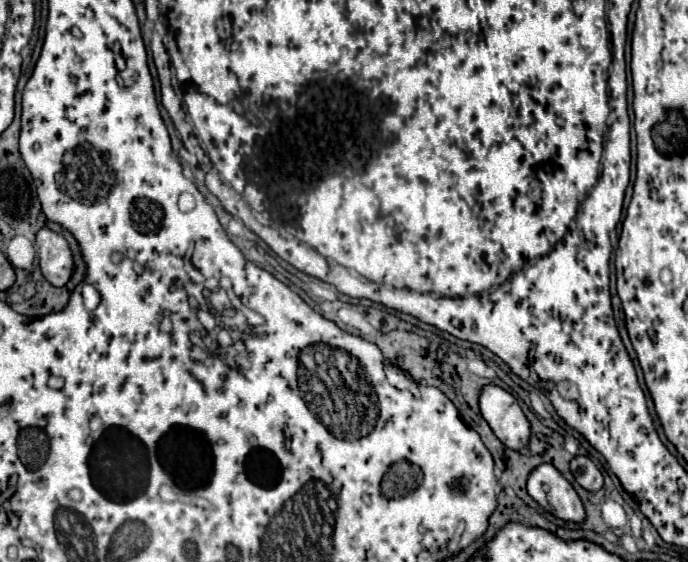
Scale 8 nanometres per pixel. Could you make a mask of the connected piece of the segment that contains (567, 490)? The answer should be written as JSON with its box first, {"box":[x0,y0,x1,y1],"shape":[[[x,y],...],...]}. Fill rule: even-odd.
{"box":[526,464,584,522],"shape":[[[540,464],[530,472],[526,490],[546,512],[556,518],[568,522],[584,520],[584,506],[576,490],[552,464]]]}

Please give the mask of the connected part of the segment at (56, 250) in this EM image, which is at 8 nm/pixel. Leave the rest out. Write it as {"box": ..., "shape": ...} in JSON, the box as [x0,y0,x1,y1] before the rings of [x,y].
{"box":[36,228,72,286],"shape":[[[42,228],[36,234],[38,238],[38,258],[44,278],[52,286],[64,286],[72,274],[72,254],[64,236]]]}

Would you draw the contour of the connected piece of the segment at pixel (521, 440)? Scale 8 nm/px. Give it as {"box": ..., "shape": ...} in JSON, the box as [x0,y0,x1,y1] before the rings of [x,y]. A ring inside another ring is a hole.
{"box":[480,384,530,450],"shape":[[[486,384],[480,390],[480,412],[506,448],[520,450],[528,444],[530,422],[512,394],[500,386]]]}

